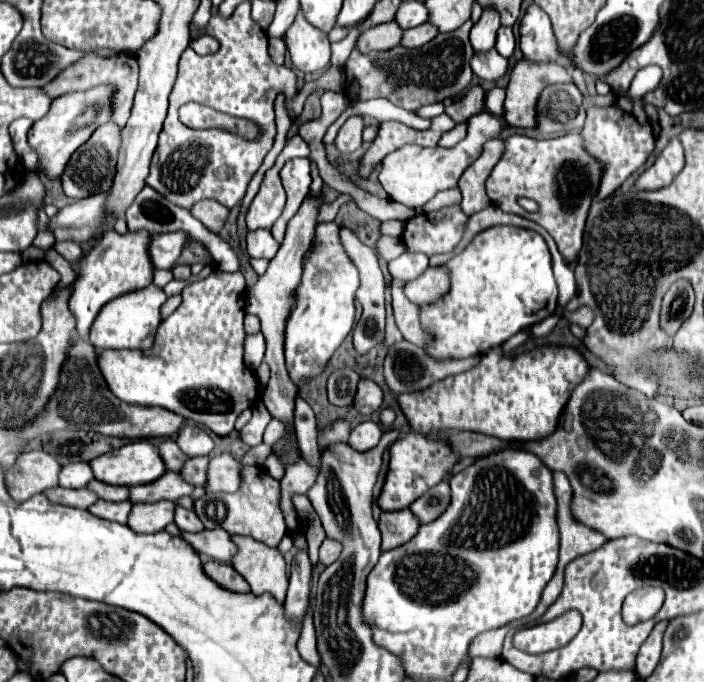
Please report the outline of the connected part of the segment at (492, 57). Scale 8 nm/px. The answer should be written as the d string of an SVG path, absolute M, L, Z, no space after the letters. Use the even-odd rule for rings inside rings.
M491 48L491 52L475 52L471 58L471 68L483 82L497 84L507 74L509 62L495 48Z

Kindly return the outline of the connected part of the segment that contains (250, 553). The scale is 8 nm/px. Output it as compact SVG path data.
M233 536L231 540L235 540L235 546L239 548L231 564L249 582L251 592L257 596L263 592L271 592L279 602L283 602L289 576L281 552L271 550L251 536Z

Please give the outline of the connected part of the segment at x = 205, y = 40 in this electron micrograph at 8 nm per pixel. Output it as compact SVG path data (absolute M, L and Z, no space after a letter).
M201 36L201 38L197 38L197 40L191 40L191 44L189 44L197 54L211 54L211 52L215 52L217 48L219 48L219 42L215 40L215 38L211 38L211 36Z

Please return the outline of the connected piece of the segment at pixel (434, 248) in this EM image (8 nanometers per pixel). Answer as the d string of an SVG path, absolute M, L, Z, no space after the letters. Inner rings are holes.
M459 204L409 218L401 236L405 252L421 252L427 256L453 252L461 242L467 220L469 216L459 208Z

